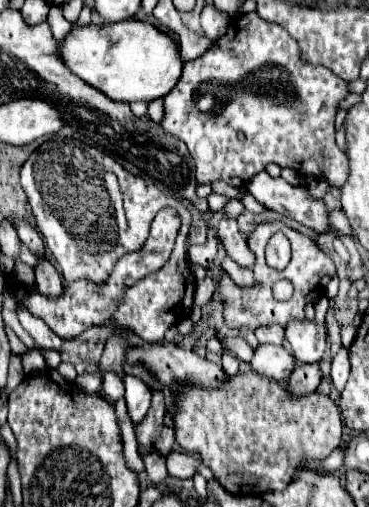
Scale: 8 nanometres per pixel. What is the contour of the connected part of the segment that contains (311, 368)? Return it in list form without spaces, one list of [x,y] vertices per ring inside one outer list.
[[[316,362],[298,364],[290,376],[288,390],[290,390],[290,394],[308,394],[308,392],[314,392],[320,386],[320,382],[322,382],[322,372]]]

